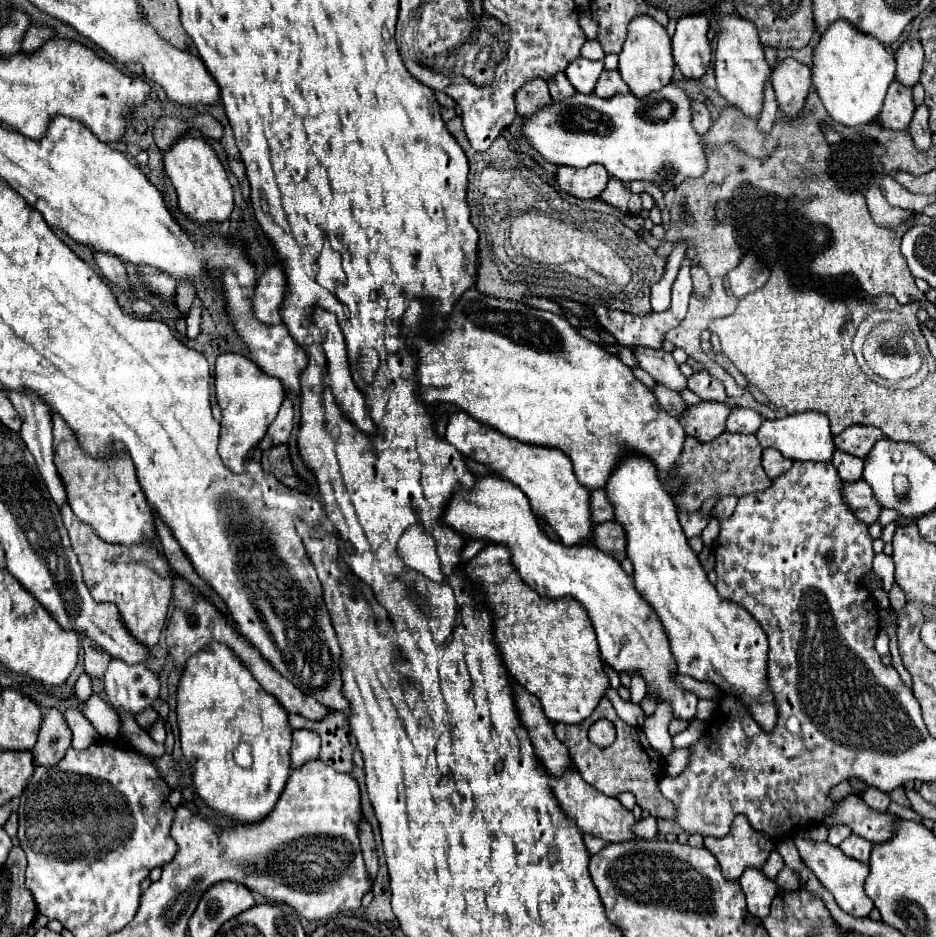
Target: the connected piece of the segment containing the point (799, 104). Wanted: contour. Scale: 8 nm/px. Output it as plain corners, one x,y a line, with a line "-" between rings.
783,58
773,68
773,88
779,102
779,110
793,118
801,112
807,92
811,88
811,68
795,58

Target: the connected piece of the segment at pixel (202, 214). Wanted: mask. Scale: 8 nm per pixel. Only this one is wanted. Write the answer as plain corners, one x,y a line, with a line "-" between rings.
183,134
179,140
175,140
167,150
161,152
163,156
163,168
167,172
167,178
171,180
179,208
197,222
223,222
229,218
233,210
233,190
227,178
227,172
215,154
213,146
193,134

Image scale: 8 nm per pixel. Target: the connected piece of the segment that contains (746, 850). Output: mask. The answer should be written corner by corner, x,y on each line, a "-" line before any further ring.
745,816
733,820
731,832
725,838
705,838
703,846
719,860
727,880
739,880
743,870
761,870
769,854
775,850
773,840
759,830
753,830

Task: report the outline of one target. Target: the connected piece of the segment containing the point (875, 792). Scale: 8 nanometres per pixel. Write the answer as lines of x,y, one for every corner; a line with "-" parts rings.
870,787
867,791
865,791
862,795
862,799
869,806
869,808
873,808
875,812
885,812
887,810
887,806
890,804
890,797
888,793
881,792
881,790

